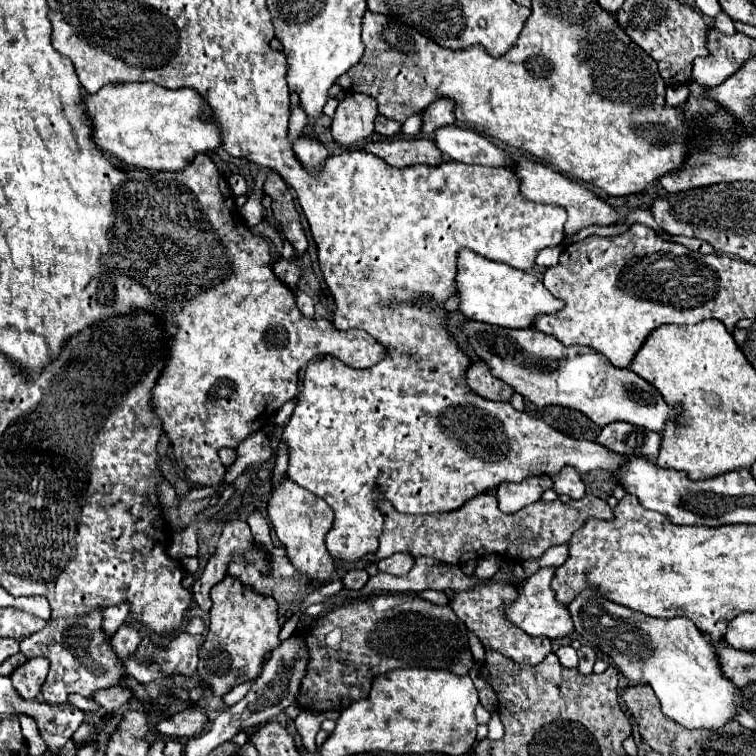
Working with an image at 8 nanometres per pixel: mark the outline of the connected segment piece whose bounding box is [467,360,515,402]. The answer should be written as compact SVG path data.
M483 360L471 364L471 368L467 370L467 384L471 386L473 392L481 394L487 400L509 402L511 396L515 394L515 390L509 384L501 382L491 374L491 368Z

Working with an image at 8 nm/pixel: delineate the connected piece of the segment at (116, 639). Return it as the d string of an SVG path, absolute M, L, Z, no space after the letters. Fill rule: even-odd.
M129 624L119 626L119 630L111 638L111 644L113 644L113 648L121 660L127 660L135 652L139 642L141 642L141 634Z

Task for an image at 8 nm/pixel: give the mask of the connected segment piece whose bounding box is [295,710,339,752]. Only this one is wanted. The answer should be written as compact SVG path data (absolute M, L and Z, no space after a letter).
M303 710L297 718L295 718L295 726L297 732L303 738L303 744L307 746L309 752L315 752L315 736L321 728L321 722L327 718L339 718L337 710L327 710L327 712L311 712L311 710Z

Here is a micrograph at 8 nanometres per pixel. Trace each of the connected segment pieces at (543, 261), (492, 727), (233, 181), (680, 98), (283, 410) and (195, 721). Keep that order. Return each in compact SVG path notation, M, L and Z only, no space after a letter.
M557 246L557 248L545 248L545 250L541 250L539 252L539 256L537 256L537 264L539 266L545 266L545 268L551 268L551 266L555 266L557 262L559 262L559 254L561 254L561 248Z
M493 712L491 722L489 722L487 726L489 726L489 734L487 734L487 738L489 738L489 740L499 740L499 738L503 738L505 730L503 730L503 724L501 724L501 720L499 720L499 714L497 714L497 712Z
M231 174L227 182L229 182L229 186L231 186L231 190L233 190L235 196L247 194L247 182L245 182L245 178L241 174Z
M683 84L683 86L671 86L671 88L667 88L665 104L667 104L667 106L671 106L671 108L681 106L681 104L687 100L687 94L689 94L689 90L687 90L687 86L685 86L685 84Z
M297 398L285 402L285 404L279 408L279 412L275 414L275 424L277 424L277 426L283 426L283 424L291 418L291 414L293 414L293 410L295 410L295 404L297 404Z
M187 708L183 712L177 712L173 716L163 718L161 722L157 722L157 734L161 736L193 736L197 732L203 730L207 722L207 716L201 710L193 710Z

